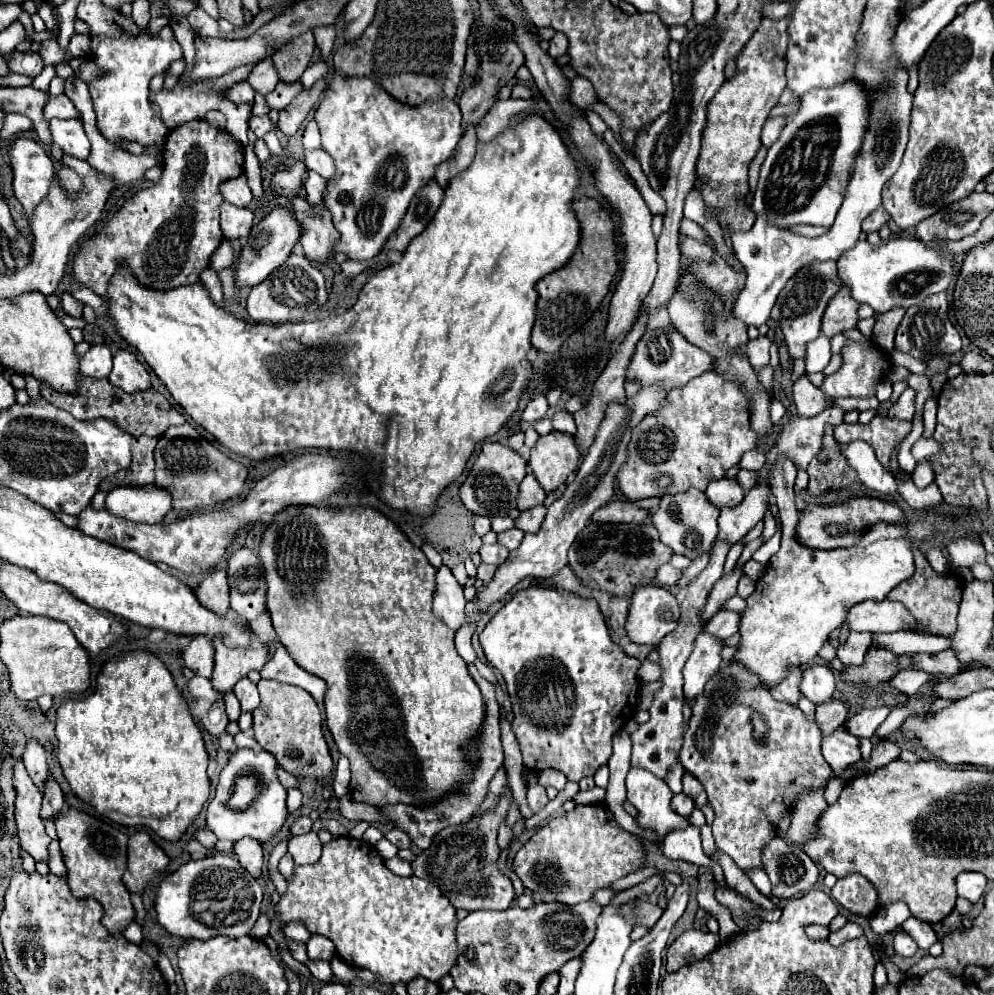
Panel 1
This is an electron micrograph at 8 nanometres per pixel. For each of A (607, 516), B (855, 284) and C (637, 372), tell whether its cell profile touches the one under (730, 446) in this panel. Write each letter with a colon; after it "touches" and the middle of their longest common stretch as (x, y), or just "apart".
A: touches (629, 500)
B: apart
C: touches (689, 380)

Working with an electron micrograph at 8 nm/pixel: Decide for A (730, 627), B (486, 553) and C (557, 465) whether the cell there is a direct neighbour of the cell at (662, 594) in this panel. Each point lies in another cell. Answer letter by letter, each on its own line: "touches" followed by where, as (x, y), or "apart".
A: apart
B: apart
C: apart

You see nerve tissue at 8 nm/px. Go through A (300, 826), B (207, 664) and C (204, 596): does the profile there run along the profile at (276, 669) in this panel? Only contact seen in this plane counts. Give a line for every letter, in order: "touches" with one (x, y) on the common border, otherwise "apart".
A: apart
B: apart
C: apart

